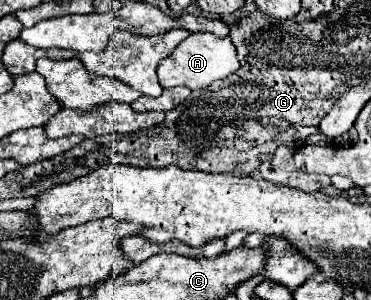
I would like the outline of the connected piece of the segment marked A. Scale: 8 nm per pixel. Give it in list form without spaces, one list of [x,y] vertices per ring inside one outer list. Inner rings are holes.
[[[192,33],[184,43],[178,45],[166,59],[158,65],[158,81],[164,89],[168,87],[190,87],[190,89],[204,89],[212,81],[224,79],[230,73],[238,71],[240,63],[236,57],[236,47],[232,45],[230,37],[216,37],[212,33]]]

